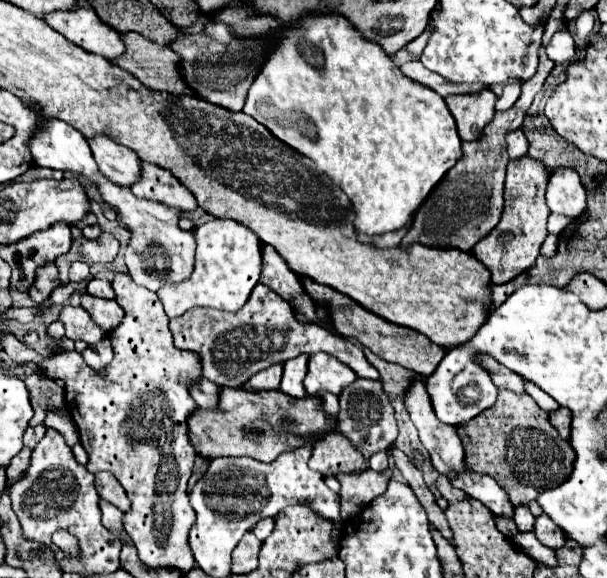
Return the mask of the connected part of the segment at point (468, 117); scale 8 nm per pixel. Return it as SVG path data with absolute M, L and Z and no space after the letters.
M483 88L483 92L467 96L447 96L445 102L457 122L461 140L477 140L481 130L493 120L495 114L495 92Z

